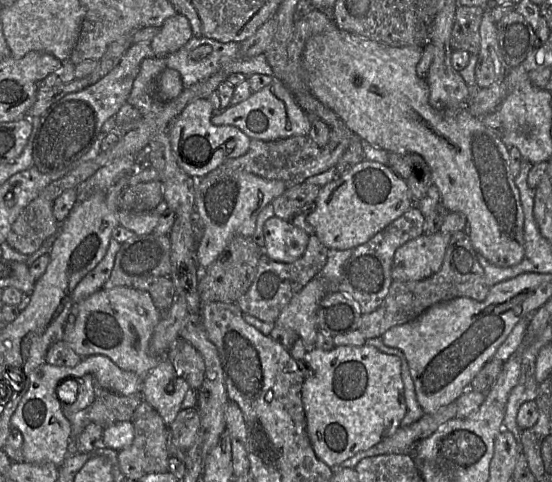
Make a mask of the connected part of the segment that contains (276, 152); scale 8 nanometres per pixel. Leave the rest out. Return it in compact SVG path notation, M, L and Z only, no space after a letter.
M330 129L329 140L325 146L318 146L308 135L291 136L274 141L251 139L249 149L244 155L228 159L217 169L246 171L268 180L282 180L289 187L299 185L308 177L336 166L348 145L349 140L342 131L332 129Z

